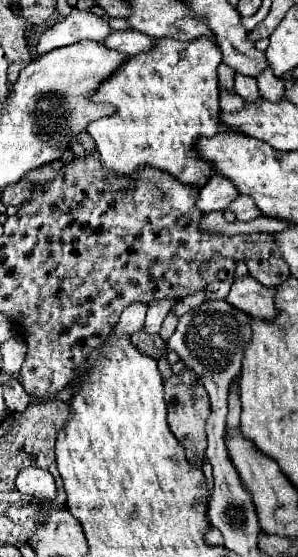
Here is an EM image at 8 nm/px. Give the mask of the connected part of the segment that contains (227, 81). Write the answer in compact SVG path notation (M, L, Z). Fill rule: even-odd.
M221 63L217 69L217 73L220 87L227 89L227 91L233 91L234 93L234 78L236 72L224 63Z

